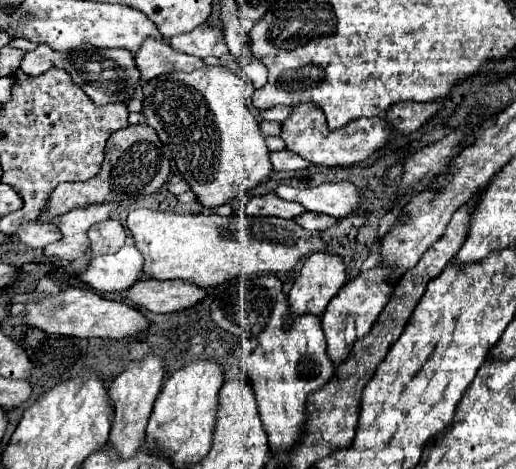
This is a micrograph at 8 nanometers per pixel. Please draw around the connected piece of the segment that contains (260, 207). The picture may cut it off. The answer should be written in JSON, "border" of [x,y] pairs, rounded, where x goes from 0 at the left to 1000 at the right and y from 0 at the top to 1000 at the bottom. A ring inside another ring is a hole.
{"border":[[[531,412],[492,416],[481,424],[477,437],[453,441],[453,454],[461,454],[461,458],[508,458],[508,463],[527,458],[527,463],[547,463],[547,467],[570,467],[585,450],[589,450],[589,441],[562,433],[562,429],[547,429]]]}

